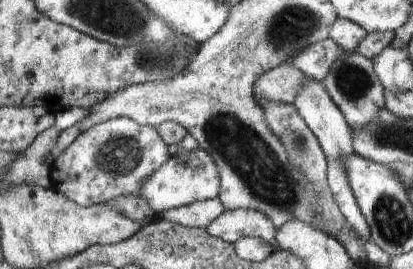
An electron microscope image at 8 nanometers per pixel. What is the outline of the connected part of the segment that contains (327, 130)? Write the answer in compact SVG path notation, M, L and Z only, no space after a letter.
M310 79L303 83L303 88L299 95L293 100L294 108L300 115L300 118L306 123L310 132L316 137L321 151L326 161L326 180L331 190L334 202L342 213L344 220L358 233L362 241L370 241L370 235L367 224L356 204L352 189L348 179L345 177L345 166L343 159L353 153L351 145L351 128L346 124L342 113L336 108L336 105L330 100L323 86L319 81Z

